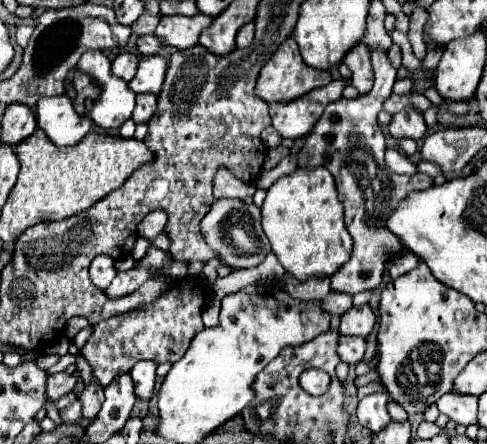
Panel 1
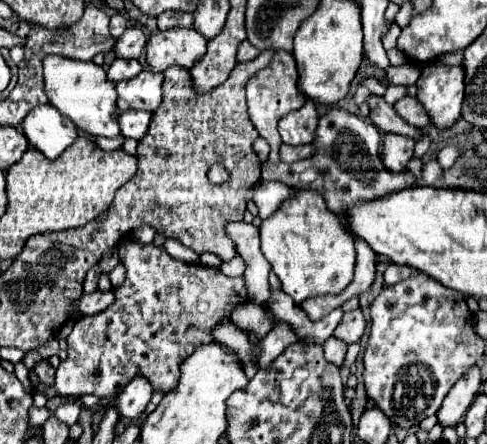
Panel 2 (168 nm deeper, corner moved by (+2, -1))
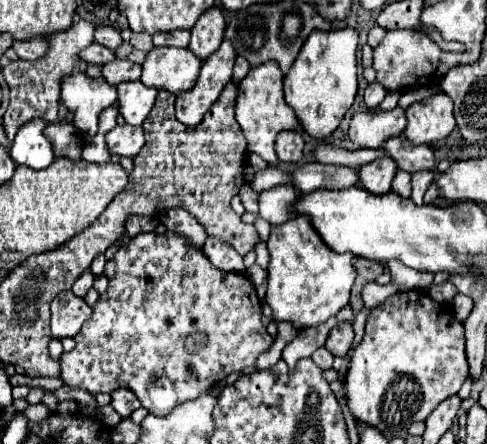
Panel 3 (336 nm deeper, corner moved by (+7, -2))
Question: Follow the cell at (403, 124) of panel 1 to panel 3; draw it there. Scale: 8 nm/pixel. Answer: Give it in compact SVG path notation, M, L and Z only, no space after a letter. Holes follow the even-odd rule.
M388 154L380 156L378 160L364 164L360 168L360 178L364 178L362 188L372 190L374 194L386 194L388 190L392 190L392 180L398 172L396 160L390 158Z

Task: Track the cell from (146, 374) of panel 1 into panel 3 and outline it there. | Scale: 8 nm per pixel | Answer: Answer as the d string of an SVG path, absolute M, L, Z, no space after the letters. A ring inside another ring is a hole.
M120 388L120 390L114 390L112 392L112 402L110 406L122 416L122 418L128 418L136 408L140 408L140 400L138 396L130 390L130 388Z

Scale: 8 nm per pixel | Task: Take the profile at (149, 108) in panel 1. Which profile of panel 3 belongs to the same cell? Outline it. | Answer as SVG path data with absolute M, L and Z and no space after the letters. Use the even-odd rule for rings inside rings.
M114 126L106 134L106 144L110 152L120 156L136 156L140 148L144 146L144 128L142 126Z

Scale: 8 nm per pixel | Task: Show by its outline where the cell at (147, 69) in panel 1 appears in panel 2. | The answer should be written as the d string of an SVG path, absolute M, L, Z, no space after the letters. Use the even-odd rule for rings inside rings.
M141 71L137 77L117 83L117 117L129 109L157 111L161 103L161 83L163 75L151 71Z

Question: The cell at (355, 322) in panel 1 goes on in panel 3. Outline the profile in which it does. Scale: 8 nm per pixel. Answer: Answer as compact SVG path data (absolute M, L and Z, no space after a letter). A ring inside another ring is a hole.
M338 322L326 340L326 348L334 354L334 356L346 356L350 346L354 340L354 330L352 330L352 322Z

